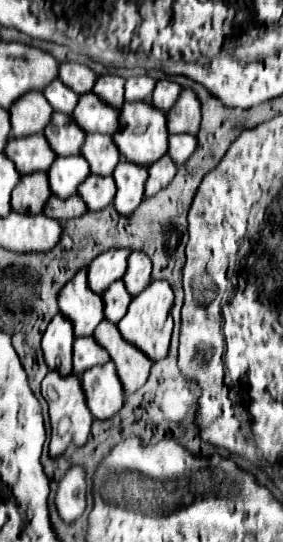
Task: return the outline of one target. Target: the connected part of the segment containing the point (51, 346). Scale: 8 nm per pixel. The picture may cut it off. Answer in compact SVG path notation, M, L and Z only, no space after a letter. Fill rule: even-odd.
M57 314L43 334L43 354L47 366L51 370L59 370L63 376L73 372L73 340L75 334L71 320L63 314Z

